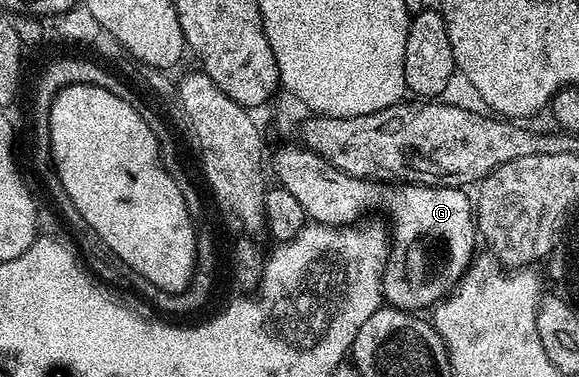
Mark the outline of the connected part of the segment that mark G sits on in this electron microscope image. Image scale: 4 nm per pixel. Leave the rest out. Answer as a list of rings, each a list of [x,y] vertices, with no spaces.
[[[288,146],[282,151],[282,156],[278,156],[276,161],[278,168],[277,183],[288,190],[288,194],[292,194],[292,198],[296,198],[296,202],[300,202],[300,206],[304,206],[307,217],[316,224],[333,224],[335,226],[350,226],[355,222],[361,221],[362,215],[365,212],[370,212],[373,208],[379,208],[382,212],[387,212],[390,215],[389,227],[392,229],[392,247],[390,249],[390,259],[386,262],[386,269],[382,275],[382,295],[385,303],[391,308],[404,308],[407,310],[418,310],[414,308],[426,308],[438,303],[453,289],[454,285],[458,283],[458,279],[466,273],[470,266],[470,261],[476,255],[476,225],[475,225],[475,209],[472,207],[471,197],[465,196],[465,191],[462,188],[426,188],[423,184],[400,184],[397,182],[379,182],[376,180],[361,180],[355,176],[344,174],[340,170],[336,170],[330,163],[328,163],[321,156],[310,152],[309,149],[303,146]]]

